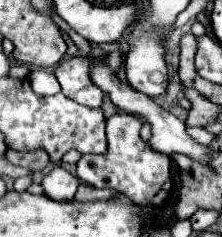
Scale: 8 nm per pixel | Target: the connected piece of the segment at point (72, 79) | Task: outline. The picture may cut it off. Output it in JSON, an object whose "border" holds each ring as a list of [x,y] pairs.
{"border":[[[54,16],[54,20],[60,26],[60,30],[64,30],[70,36],[81,53],[70,60],[60,62],[56,68],[56,78],[62,86],[64,96],[88,108],[100,108],[104,92],[100,92],[92,84],[90,78],[90,64],[93,58],[90,45],[79,34],[76,34],[60,16]]]}

